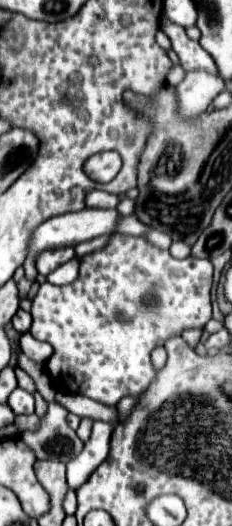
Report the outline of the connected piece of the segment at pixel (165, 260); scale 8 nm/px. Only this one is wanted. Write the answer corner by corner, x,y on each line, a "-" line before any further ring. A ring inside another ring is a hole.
112,234
110,244
104,250
92,252
80,260
80,276
74,284
54,286
44,282
32,300
32,328
34,338
52,344
54,356
46,364
54,388
60,388
70,394
84,394
106,406
116,406
124,396
140,394
156,378
150,353
156,346
162,346
164,340
182,332
184,328
204,328
210,320
210,288
212,288
212,262
206,258
188,256
178,260
166,250
150,246
142,238
118,236
-
158,292
160,306
146,308
144,296

